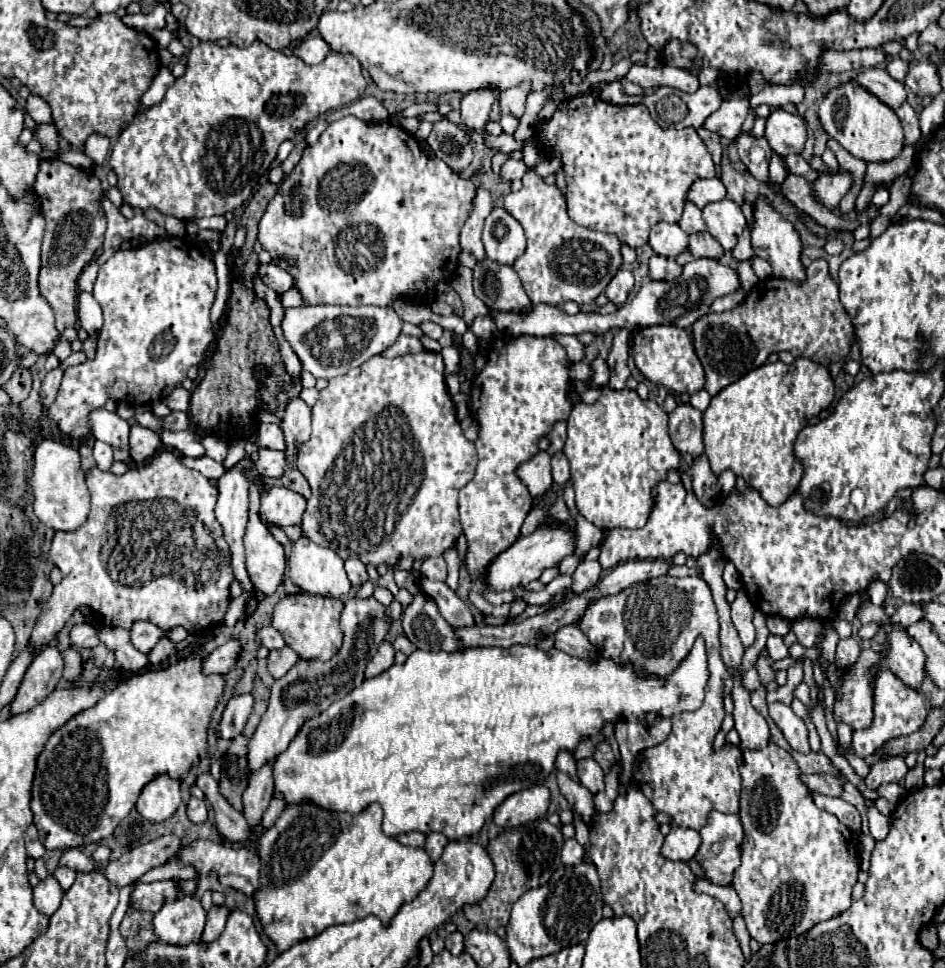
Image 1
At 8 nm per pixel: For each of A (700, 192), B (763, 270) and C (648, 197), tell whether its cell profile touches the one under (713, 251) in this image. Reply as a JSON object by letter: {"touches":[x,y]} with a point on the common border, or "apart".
{"A":"apart","B":"apart","C":"apart"}

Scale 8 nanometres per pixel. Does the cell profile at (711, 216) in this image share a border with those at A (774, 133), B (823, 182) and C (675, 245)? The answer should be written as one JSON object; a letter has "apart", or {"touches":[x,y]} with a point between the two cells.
{"A":"apart","B":"apart","C":"apart"}

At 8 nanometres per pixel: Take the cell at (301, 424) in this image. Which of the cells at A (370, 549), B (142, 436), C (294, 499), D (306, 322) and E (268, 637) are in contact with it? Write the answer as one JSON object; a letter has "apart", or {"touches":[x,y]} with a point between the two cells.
{"A":{"touches":[309,435]},"B":"apart","C":"apart","D":"apart","E":"apart"}

